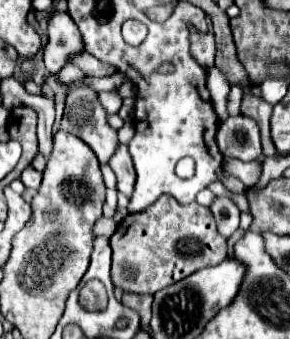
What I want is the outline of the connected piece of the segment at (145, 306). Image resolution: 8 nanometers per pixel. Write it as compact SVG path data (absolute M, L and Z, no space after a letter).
M125 293L123 295L123 305L135 309L141 315L141 323L149 323L151 303L153 303L151 295L135 295L135 293Z

